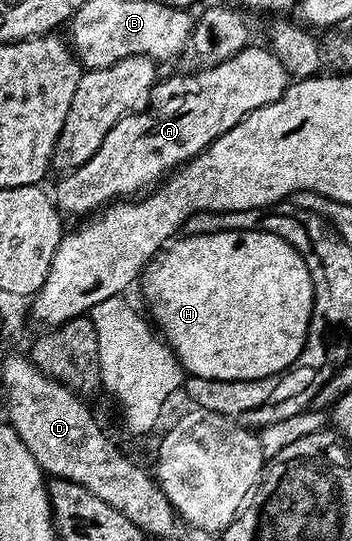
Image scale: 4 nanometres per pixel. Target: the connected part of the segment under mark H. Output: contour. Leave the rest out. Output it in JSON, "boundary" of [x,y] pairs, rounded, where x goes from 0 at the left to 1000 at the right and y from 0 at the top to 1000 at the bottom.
{"boundary":[[[636,425],[608,433],[557,433],[540,440],[506,438],[500,444],[483,445],[418,486],[401,503],[398,529],[401,543],[412,549],[415,562],[423,564],[426,582],[420,580],[420,586],[440,597],[455,623],[489,643],[491,656],[511,669],[517,686],[528,693],[588,695],[599,702],[724,702],[727,699],[778,697],[807,688],[844,664],[878,612],[878,586],[889,567],[889,527],[884,510],[872,503],[872,488],[861,488],[849,466],[838,458],[827,458],[827,451],[815,451],[815,444],[804,444],[770,429]]]}

